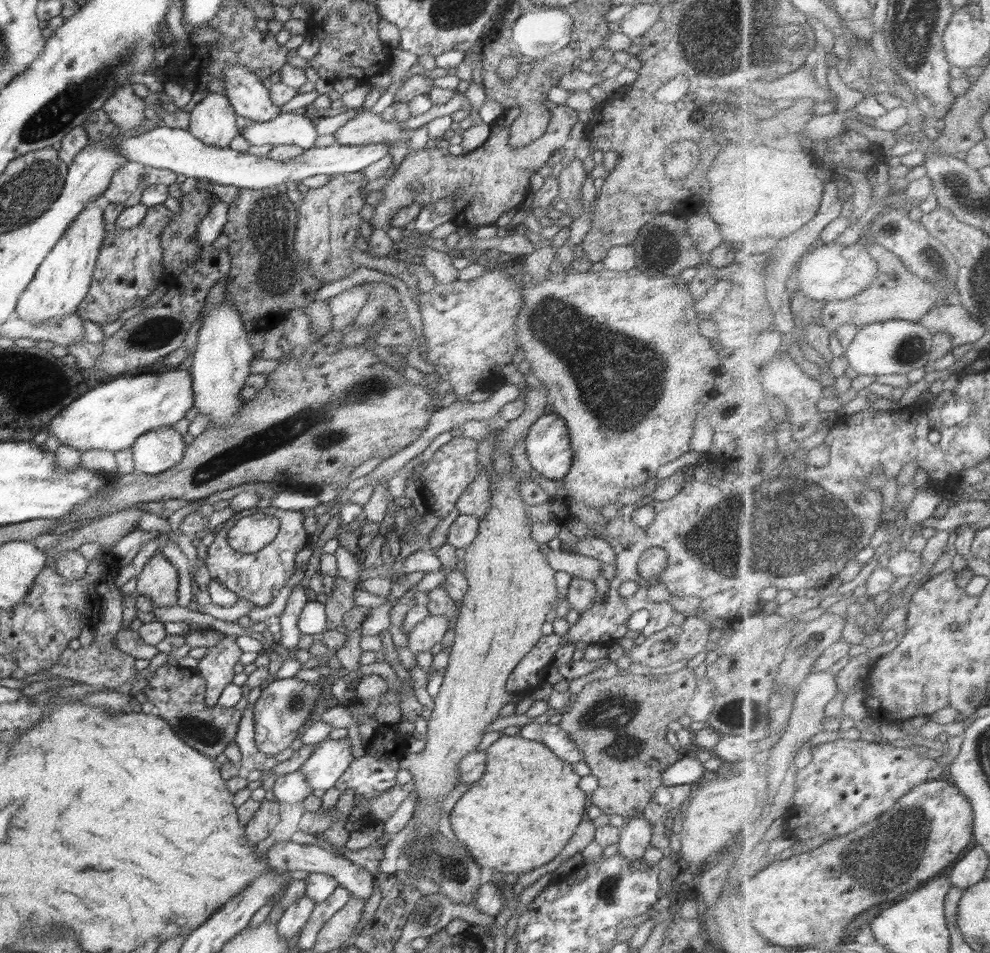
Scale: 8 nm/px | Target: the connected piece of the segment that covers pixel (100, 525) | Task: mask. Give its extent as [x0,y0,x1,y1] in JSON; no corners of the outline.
[44,509,145,560]

